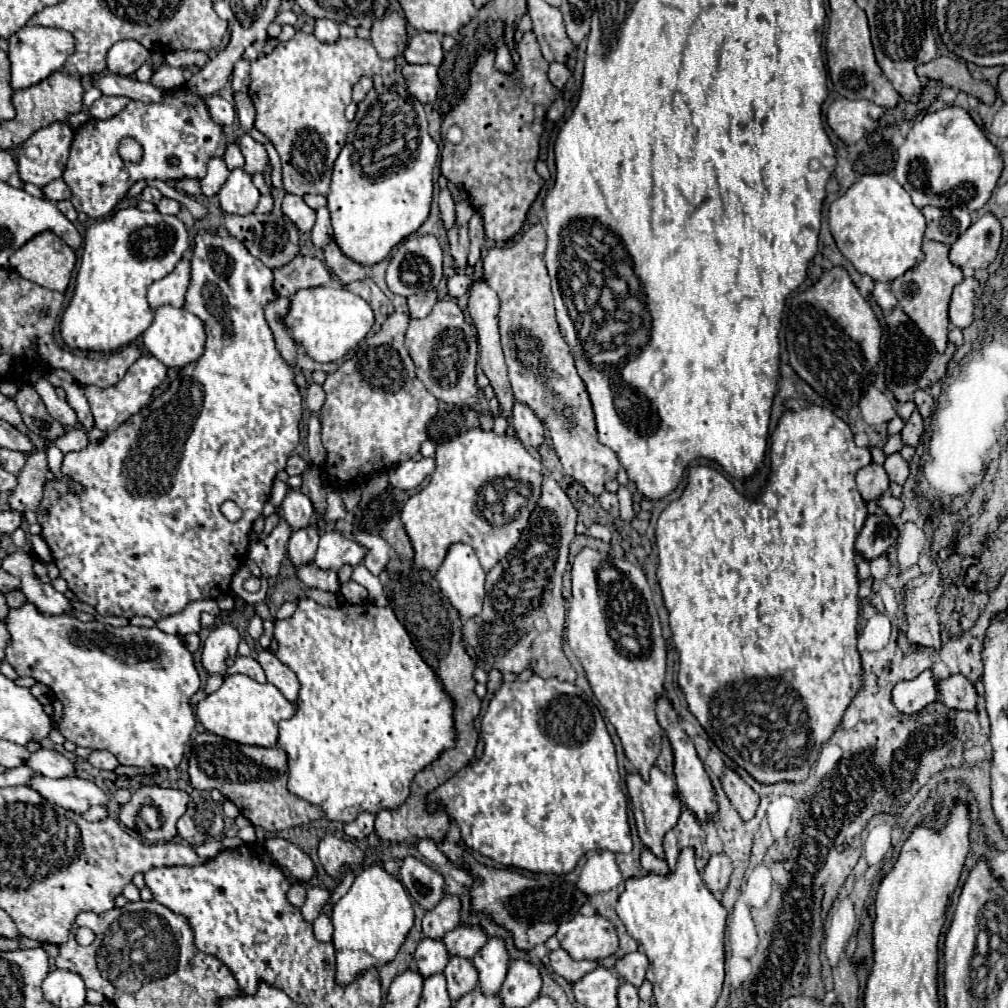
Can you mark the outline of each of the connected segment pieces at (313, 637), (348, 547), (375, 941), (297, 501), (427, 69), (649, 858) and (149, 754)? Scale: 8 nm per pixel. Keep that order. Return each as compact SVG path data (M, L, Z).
M243 566L235 571L231 580L231 589L247 604L255 608L255 614L270 620L271 624L275 626L275 640L279 642L275 656L285 666L289 666L297 674L297 678L301 682L301 690L299 690L299 698L297 698L297 706L295 706L295 716L289 718L289 720L281 720L279 722L279 742L277 744L287 754L287 768L289 768L289 784L287 784L287 788L289 788L289 792L299 796L299 798L303 798L303 800L307 800L307 802L311 802L313 806L317 806L323 812L323 818L333 820L333 822L343 822L343 824L355 820L361 812L377 814L381 810L399 808L403 804L403 800L409 796L409 786L411 786L411 780L413 780L415 772L421 772L427 764L431 764L431 760L435 760L435 756L439 756L439 752L455 746L455 730L453 730L453 720L451 720L451 708L453 708L451 698L443 692L443 686L439 684L439 678L435 676L435 672L431 672L431 668L423 662L423 658L415 650L415 646L413 646L411 638L407 636L405 628L395 618L395 612L389 606L379 608L373 602L343 604L343 606L337 606L337 608L327 608L327 606L321 606L321 604L313 602L311 598L303 598L303 600L297 602L297 608L295 608L295 612L289 618L277 620L275 616L270 614L265 602L268 580L260 577L261 589L258 593L252 594L243 590L241 585L242 577Z
M327 530L319 538L319 548L313 564L321 570L339 570L343 564L357 566L365 554L367 548L363 548L361 544L347 540L337 530Z
M377 864L359 872L353 880L353 886L333 906L331 914L331 922L335 926L333 946L337 956L335 982L339 986L347 986L369 968L379 968L391 962L411 930L413 918L415 914L411 908L411 898L399 880L389 876Z
M291 490L281 504L281 514L289 524L291 532L297 532L309 526L309 520L313 516L313 504L299 490Z
M405 64L403 66L403 78L407 84L407 90L421 102L431 104L437 98L437 86L439 86L439 72L435 66L425 64Z
M647 848L641 852L641 866L643 872L669 872L669 866Z
M25 602L21 608L11 608L5 626L11 636L5 662L9 662L19 676L31 676L51 688L53 696L63 704L59 730L69 742L89 750L109 750L123 766L157 766L171 770L181 762L185 744L197 722L189 698L199 690L201 680L193 656L179 636L159 632L159 628L139 626L111 626L105 630L105 624L97 620L83 622L69 614L45 616L31 602Z

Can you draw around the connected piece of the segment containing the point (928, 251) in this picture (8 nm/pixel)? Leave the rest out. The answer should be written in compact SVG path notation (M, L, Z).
M925 242L923 244L925 260L911 270L907 270L903 276L893 280L893 294L899 300L899 308L917 324L917 328L931 340L935 350L939 354L945 352L947 346L947 326L949 326L949 316L947 316L947 306L951 298L951 290L955 284L963 280L963 274L957 266L953 266L947 258L949 248L941 242Z

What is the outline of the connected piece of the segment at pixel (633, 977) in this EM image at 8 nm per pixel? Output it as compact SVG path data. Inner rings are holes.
M637 950L637 952L631 952L623 958L619 958L615 964L615 970L623 980L631 982L633 986L641 986L641 982L645 980L647 964L649 964L647 956L641 950Z

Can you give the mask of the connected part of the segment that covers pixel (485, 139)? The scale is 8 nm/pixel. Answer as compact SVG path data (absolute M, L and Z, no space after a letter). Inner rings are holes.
M531 30L523 34L519 54L521 60L511 74L503 74L493 66L495 52L483 54L469 74L469 92L441 124L441 174L465 188L473 208L483 216L487 240L495 244L507 242L521 230L525 214L543 186L543 178L535 172L539 138L547 108L563 94L547 80L549 62L543 60ZM453 124L463 130L463 140L455 146L445 138Z

